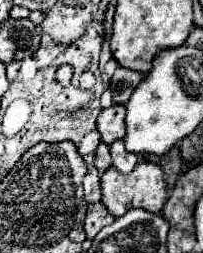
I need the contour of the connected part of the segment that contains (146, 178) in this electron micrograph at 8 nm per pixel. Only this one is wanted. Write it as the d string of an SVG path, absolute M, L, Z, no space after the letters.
M139 162L129 174L121 174L113 166L107 168L101 174L101 190L103 190L101 202L113 216L123 216L129 208L143 208L147 212L159 214L163 204L167 202L167 186L163 180L163 170L151 162Z

